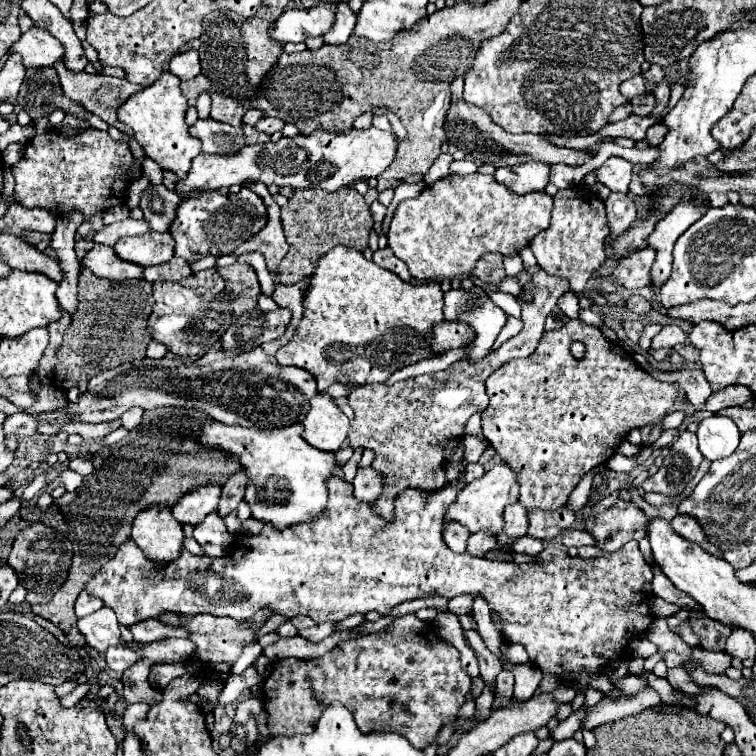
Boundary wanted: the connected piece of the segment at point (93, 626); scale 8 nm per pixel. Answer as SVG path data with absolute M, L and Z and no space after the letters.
M103 606L99 612L85 616L77 622L79 632L85 636L87 644L99 652L105 652L111 646L125 646L125 648L141 648L137 642L125 642L119 634L119 622L115 612Z

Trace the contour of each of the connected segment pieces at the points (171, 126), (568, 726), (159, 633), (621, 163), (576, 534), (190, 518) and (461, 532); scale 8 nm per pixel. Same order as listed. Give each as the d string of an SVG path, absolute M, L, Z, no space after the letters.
M163 72L155 84L133 94L117 110L117 118L135 132L137 142L153 162L157 162L163 170L175 172L177 178L183 180L183 176L187 176L189 172L191 160L201 152L201 140L189 134L189 126L185 122L187 100L181 94L179 84L181 80L177 76L173 76L171 72Z
M581 706L579 710L575 710L567 720L563 720L553 732L551 732L551 736L553 736L553 740L563 740L563 738L571 738L579 728L581 728L581 724L583 724L583 718L585 718L585 714L587 714L587 708L585 706Z
M145 620L145 622L139 622L137 626L131 626L129 630L133 632L133 640L143 644L164 638L189 638L189 632L184 628L169 628L169 626L163 626L159 620Z
M611 156L597 172L597 180L601 184L605 184L611 192L621 192L627 194L629 192L629 182L631 182L631 170L633 164L625 158L619 156Z
M567 528L567 532L561 534L561 542L565 546L585 546L585 544L597 546L597 540L591 536L591 532L577 530L577 528Z
M203 484L203 488L197 488L195 492L187 492L187 496L181 496L173 508L175 520L181 524L201 524L203 518L217 508L221 494L219 484Z
M453 520L451 524L445 524L445 526L443 526L443 542L445 542L453 552L465 552L467 538L469 538L467 528L463 528L461 524L455 524L455 520Z

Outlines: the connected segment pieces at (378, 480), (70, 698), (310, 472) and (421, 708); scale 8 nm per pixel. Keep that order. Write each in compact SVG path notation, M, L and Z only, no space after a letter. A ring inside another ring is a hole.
M367 466L367 468L359 468L357 476L353 478L353 494L357 500L363 502L373 502L379 498L381 490L385 488L383 484L383 476L379 476L379 472L375 472L375 468Z
M89 682L78 685L72 692L61 698L61 704L66 708L74 706L83 696L87 695L90 688L91 684Z
M213 422L201 428L201 440L207 448L221 448L235 454L249 476L245 500L251 506L253 518L271 522L275 528L285 528L309 522L327 506L327 480L339 468L335 452L323 452L303 440L303 426L287 428L243 428Z
M407 614L395 618L387 630L341 642L323 658L283 658L273 662L269 674L263 680L263 702L267 710L267 728L275 736L313 732L319 714L331 702L339 700L347 710L353 712L355 724L361 732L397 732L405 736L415 748L425 748L435 742L443 724L457 718L461 704L469 696L469 690L471 678L461 670L459 650L443 642L429 622L419 620L415 614Z

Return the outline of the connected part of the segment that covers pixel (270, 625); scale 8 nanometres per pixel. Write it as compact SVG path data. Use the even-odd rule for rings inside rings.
M275 613L271 616L271 618L265 623L265 626L261 628L258 632L258 638L271 632L274 631L277 627L280 626L280 624L285 623L288 620L285 616Z

